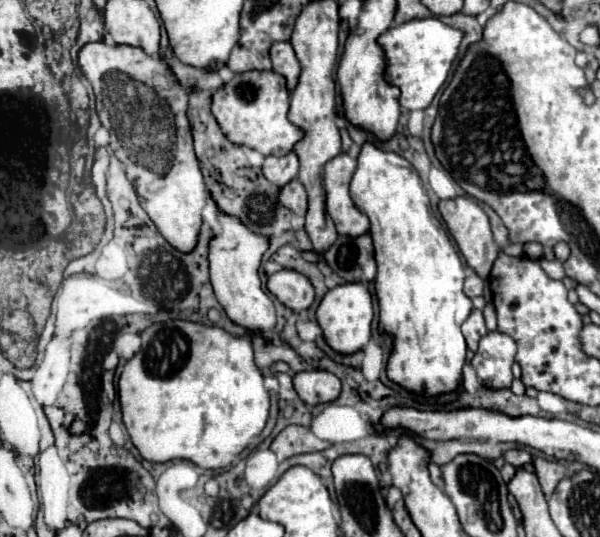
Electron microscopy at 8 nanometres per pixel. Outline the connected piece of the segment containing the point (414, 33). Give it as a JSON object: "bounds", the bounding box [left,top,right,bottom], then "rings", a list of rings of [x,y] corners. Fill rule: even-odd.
{"bounds":[378,16,464,110],"rings":[[[434,16],[422,18],[422,20],[410,20],[400,26],[392,26],[388,32],[384,32],[378,38],[388,58],[386,78],[400,88],[402,108],[424,110],[430,106],[436,92],[442,88],[442,84],[446,82],[450,74],[450,68],[458,56],[462,38],[464,38],[464,30],[452,28]]]}

